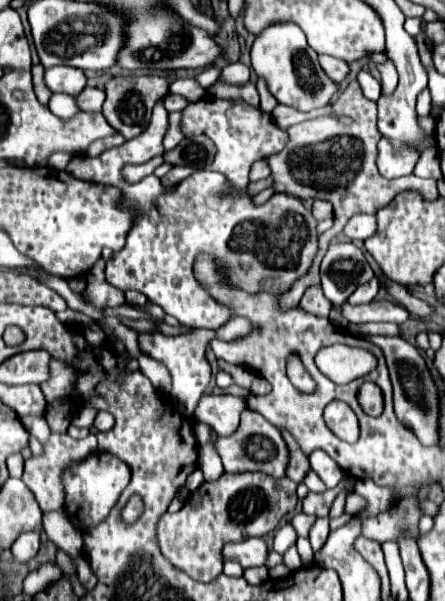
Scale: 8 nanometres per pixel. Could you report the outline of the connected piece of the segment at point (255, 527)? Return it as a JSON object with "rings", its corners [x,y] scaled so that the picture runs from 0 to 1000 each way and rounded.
{"rings":[[[503,787],[485,804],[454,804],[400,854],[369,854],[355,864],[351,890],[360,920],[422,960],[472,970],[499,953],[499,907],[557,894],[589,894],[625,874],[665,840],[665,804],[647,794],[607,794],[598,787]]]}

